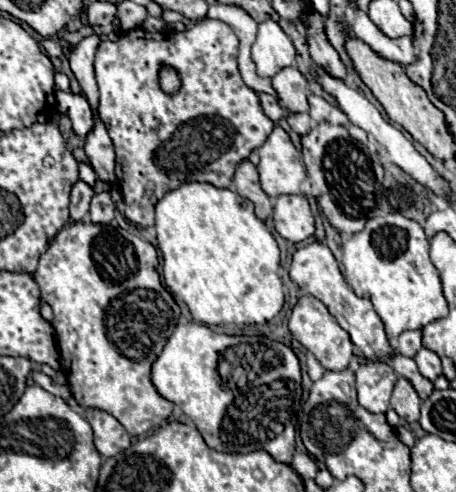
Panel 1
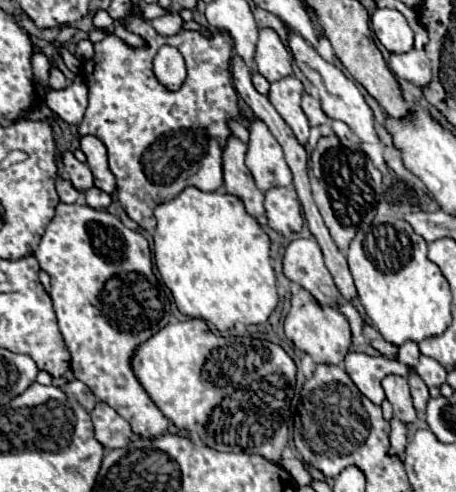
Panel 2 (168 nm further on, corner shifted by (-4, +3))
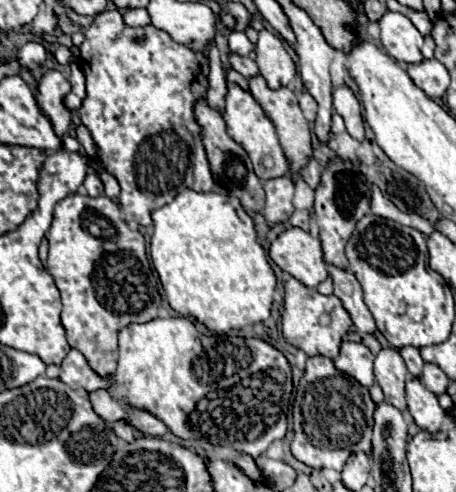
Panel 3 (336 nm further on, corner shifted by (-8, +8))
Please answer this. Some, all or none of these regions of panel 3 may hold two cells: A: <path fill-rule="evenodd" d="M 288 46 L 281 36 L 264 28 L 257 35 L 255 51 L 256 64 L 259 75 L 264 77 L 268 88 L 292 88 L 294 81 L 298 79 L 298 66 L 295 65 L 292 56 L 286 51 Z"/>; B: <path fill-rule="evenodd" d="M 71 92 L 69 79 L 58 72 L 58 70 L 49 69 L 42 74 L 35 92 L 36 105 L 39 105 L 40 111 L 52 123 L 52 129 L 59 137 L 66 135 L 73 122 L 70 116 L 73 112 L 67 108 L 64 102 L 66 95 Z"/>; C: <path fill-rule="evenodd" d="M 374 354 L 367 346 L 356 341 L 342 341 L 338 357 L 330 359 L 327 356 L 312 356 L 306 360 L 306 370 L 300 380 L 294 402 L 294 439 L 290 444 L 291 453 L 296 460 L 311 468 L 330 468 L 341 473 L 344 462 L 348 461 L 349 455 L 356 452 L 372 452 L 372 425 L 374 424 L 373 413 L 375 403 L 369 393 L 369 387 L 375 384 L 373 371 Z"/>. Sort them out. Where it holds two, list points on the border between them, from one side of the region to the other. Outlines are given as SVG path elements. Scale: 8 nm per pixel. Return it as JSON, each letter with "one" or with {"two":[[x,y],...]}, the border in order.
{"A":"one","B":"one","C":{"two":[[333,359],[333,364],[337,368],[368,388]]}}

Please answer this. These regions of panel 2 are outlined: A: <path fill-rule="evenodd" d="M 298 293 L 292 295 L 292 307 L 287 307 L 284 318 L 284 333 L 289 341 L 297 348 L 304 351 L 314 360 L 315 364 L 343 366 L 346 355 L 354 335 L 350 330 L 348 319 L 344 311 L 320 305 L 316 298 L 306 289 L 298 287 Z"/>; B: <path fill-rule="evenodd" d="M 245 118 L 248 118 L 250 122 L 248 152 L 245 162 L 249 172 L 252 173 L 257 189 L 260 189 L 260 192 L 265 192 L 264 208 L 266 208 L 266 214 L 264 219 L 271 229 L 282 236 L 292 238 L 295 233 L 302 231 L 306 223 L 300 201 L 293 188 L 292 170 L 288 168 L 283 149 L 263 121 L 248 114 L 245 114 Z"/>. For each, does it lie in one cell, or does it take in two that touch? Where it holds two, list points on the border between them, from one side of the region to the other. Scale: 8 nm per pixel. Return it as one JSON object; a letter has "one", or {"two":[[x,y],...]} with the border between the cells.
{"A":"one","B":{"two":[[292,186],[278,185],[264,191]]}}

